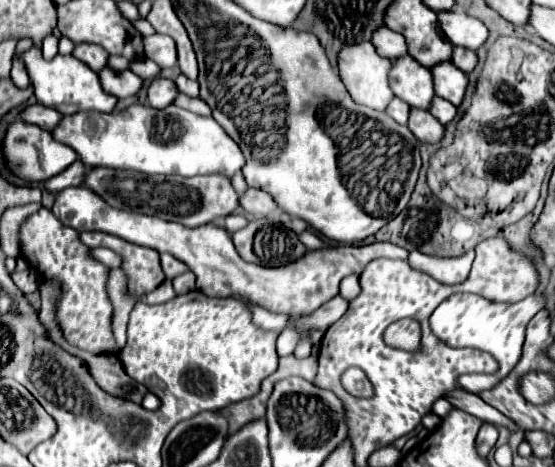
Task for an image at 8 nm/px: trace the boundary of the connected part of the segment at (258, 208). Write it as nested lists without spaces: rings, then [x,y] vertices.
[[[247,189],[243,195],[241,195],[241,203],[239,203],[247,213],[259,217],[259,215],[267,215],[271,211],[277,209],[275,201],[271,199],[271,195],[267,195],[265,191],[259,191],[259,189]]]

